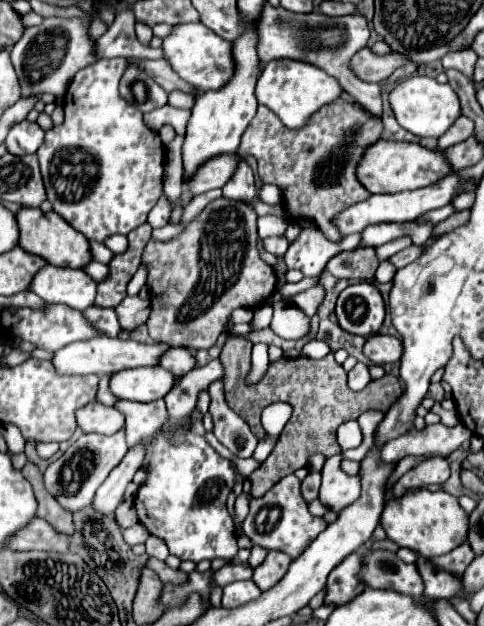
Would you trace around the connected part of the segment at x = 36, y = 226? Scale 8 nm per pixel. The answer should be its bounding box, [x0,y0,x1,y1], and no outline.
[16,208,92,268]

